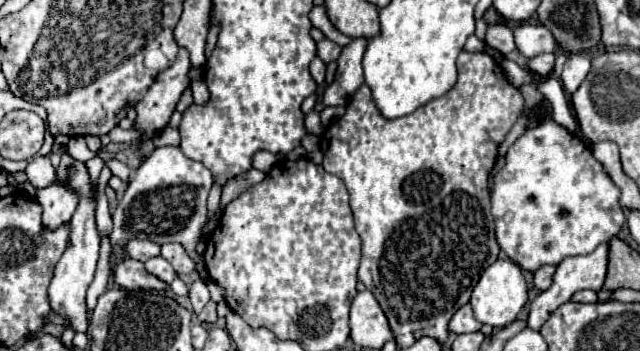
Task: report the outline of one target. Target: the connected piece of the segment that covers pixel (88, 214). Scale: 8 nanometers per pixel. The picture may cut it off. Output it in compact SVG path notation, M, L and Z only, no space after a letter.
M62 153L60 167L56 169L56 181L66 183L78 195L78 209L74 211L72 221L70 221L70 245L56 265L54 279L48 289L48 297L50 297L50 305L52 305L54 313L64 315L76 332L86 333L89 325L89 321L86 319L86 291L94 279L94 271L96 271L96 263L98 263L98 249L100 249L100 233L96 227L98 187L92 185L86 163L76 161L68 153Z

